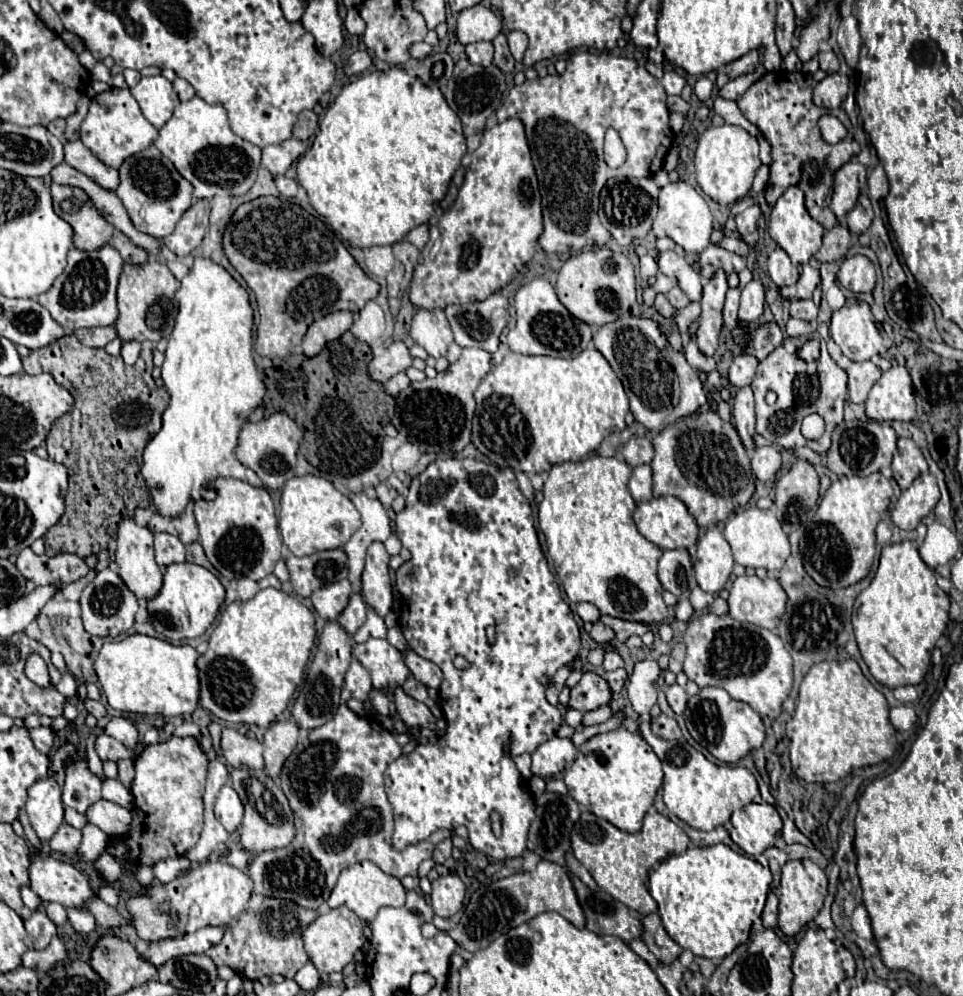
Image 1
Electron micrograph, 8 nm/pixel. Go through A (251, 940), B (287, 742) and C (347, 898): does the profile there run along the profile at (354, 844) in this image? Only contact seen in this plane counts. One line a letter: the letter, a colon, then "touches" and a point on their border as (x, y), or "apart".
A: touches (283, 898)
B: touches (286, 759)
C: touches (355, 864)

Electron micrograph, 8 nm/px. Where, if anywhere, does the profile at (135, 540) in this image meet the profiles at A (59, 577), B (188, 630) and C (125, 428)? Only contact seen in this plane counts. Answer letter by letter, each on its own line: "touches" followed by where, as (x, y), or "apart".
A: apart
B: touches (160, 587)
C: touches (117, 526)

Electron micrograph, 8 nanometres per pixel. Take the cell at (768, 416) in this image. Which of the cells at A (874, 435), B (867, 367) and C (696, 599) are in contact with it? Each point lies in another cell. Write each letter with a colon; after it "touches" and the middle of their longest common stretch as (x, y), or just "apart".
A: touches (815, 450)
B: touches (847, 379)
C: apart

